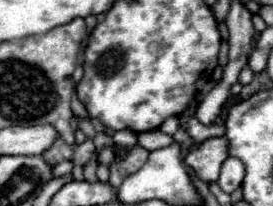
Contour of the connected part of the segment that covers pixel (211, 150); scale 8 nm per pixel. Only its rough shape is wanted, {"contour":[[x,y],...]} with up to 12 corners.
{"contour":[[209,138],[183,162],[199,180],[217,182],[227,142]]}

